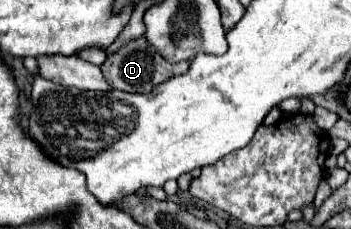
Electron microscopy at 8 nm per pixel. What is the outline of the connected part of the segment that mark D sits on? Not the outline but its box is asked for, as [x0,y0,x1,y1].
[102,36,190,92]

